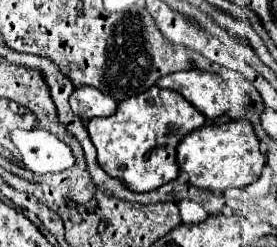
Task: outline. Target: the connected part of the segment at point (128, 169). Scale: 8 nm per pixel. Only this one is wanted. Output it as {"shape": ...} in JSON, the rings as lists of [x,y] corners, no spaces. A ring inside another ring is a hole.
{"shape":[[[152,87],[140,95],[132,95],[118,103],[118,109],[110,117],[94,117],[88,123],[88,133],[92,143],[98,149],[98,163],[104,167],[104,171],[112,177],[120,177],[128,189],[132,191],[152,191],[172,179],[178,177],[178,163],[176,163],[176,145],[184,135],[190,131],[202,127],[206,123],[206,117],[202,117],[196,107],[190,101],[184,101],[184,97],[172,89],[160,89]],[[178,127],[178,137],[170,135],[170,129]]]}

